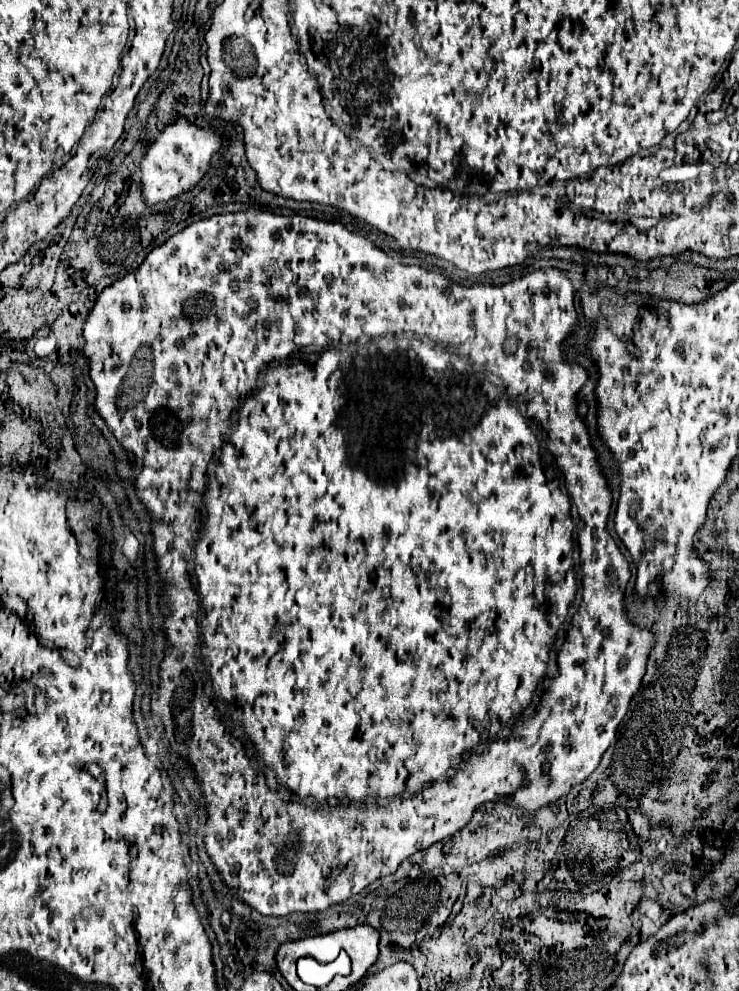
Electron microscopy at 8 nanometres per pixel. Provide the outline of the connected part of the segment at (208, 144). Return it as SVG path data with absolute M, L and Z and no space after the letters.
M178 115L176 121L164 127L164 131L160 131L146 147L140 177L140 191L144 203L156 205L160 201L168 201L194 189L206 175L210 159L220 149L220 143L222 143L222 131L198 127L188 117Z

